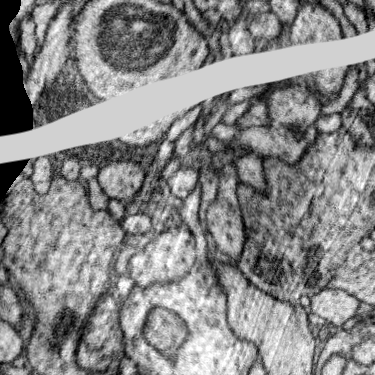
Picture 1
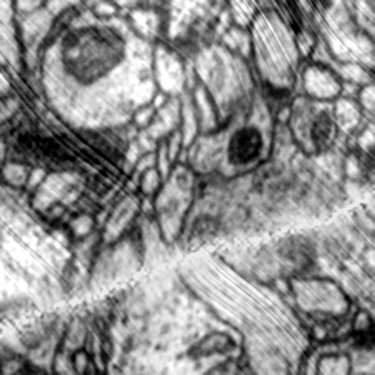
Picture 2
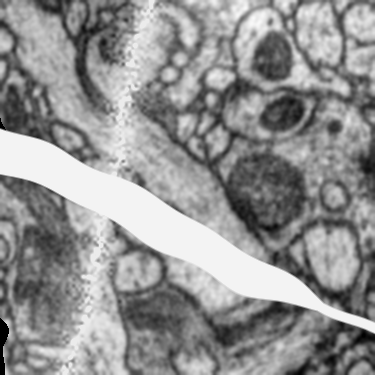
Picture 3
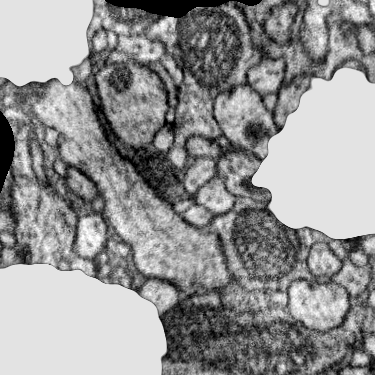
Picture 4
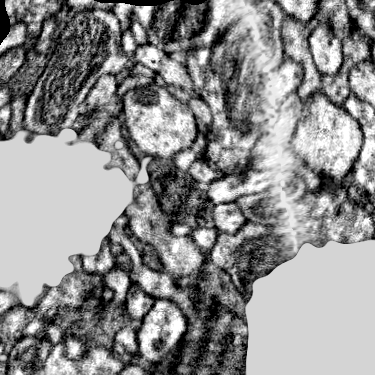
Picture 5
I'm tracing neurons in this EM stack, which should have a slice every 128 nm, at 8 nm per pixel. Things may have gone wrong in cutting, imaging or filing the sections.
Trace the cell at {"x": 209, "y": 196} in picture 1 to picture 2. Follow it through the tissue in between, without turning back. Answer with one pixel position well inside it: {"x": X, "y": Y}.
{"x": 174, "y": 141}

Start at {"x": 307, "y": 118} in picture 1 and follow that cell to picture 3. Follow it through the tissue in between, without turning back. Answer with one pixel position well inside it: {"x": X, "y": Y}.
{"x": 278, "y": 116}

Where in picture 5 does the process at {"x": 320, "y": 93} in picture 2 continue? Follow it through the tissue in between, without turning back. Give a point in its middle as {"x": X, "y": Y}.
{"x": 368, "y": 83}

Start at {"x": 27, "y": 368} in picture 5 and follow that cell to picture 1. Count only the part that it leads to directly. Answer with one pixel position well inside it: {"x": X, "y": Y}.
{"x": 58, "y": 247}

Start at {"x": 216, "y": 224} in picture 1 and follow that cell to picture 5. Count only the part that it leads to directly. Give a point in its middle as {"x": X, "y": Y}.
{"x": 227, "y": 215}

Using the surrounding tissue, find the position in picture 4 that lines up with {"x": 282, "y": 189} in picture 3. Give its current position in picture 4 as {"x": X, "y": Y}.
{"x": 279, "y": 247}

